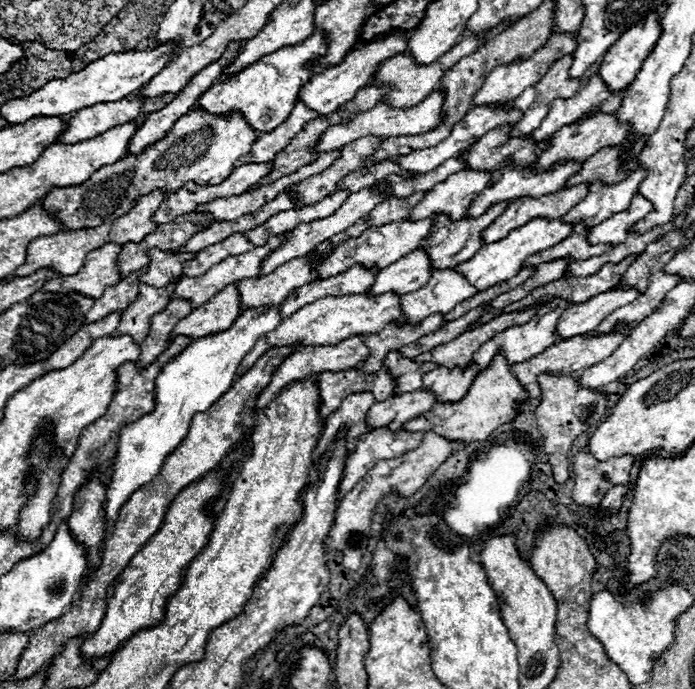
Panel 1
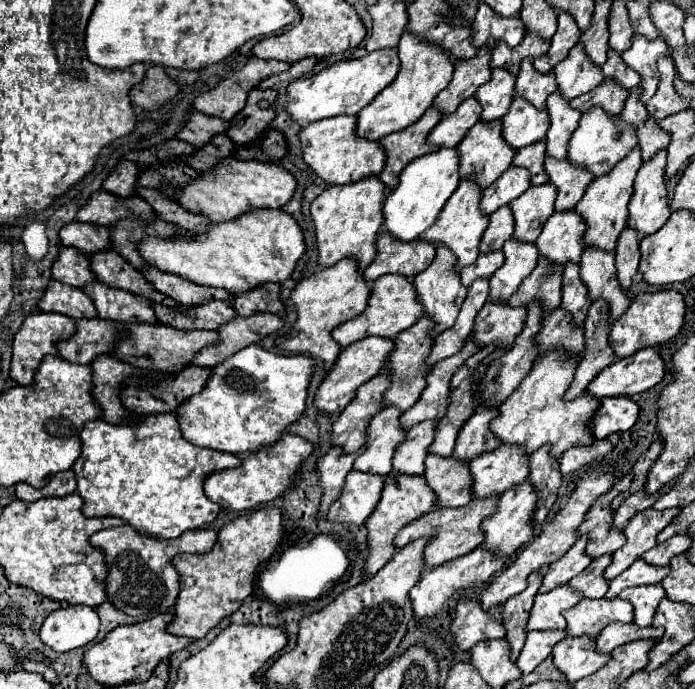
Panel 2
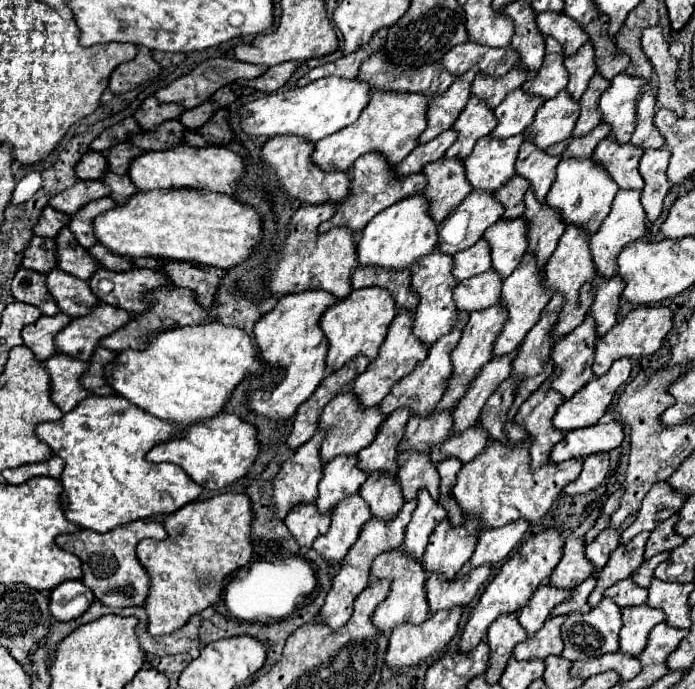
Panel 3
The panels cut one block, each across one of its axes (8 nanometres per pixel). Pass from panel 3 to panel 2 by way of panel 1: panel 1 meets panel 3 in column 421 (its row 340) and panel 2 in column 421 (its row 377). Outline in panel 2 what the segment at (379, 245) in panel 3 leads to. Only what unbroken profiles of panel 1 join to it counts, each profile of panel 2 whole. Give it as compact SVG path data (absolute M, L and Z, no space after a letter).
M442 148L424 158L416 158L412 166L404 168L404 174L400 174L398 188L384 202L384 230L400 242L414 242L436 222L438 214L442 212L444 204L454 194L458 184L460 178L456 148Z

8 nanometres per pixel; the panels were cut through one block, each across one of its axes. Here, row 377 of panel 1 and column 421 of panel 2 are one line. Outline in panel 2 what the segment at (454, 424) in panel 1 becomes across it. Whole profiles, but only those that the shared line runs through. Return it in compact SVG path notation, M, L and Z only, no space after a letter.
M396 476L396 478L388 478L386 486L382 490L382 498L378 502L378 506L374 508L374 512L370 514L370 518L366 520L366 528L368 528L368 558L364 562L364 574L366 576L374 576L396 552L394 548L394 536L396 532L406 526L408 522L420 518L422 514L430 512L434 508L436 496L432 494L432 490L428 490L428 484L424 482L424 476Z

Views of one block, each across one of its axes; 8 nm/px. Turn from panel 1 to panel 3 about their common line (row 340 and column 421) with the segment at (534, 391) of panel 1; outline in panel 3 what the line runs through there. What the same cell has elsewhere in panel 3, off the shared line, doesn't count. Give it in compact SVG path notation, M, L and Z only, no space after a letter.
M400 548L384 552L372 564L372 580L382 580L382 578L392 580L392 590L372 616L372 622L376 624L378 630L382 630L382 632L392 630L398 622L420 624L420 622L424 622L424 618L428 618L428 602L424 598L424 582L428 576L424 574L424 566L420 566L420 562L412 562L412 558L408 558L408 554L400 554Z

